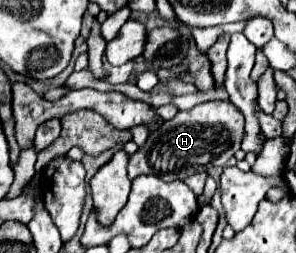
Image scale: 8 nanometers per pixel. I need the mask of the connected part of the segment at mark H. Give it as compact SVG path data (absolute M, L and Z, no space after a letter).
M228 101L200 103L190 111L178 111L174 119L166 121L158 133L146 139L142 151L136 151L128 161L130 181L138 175L154 175L162 181L184 181L208 167L224 167L230 157L240 149L244 131L242 113Z

